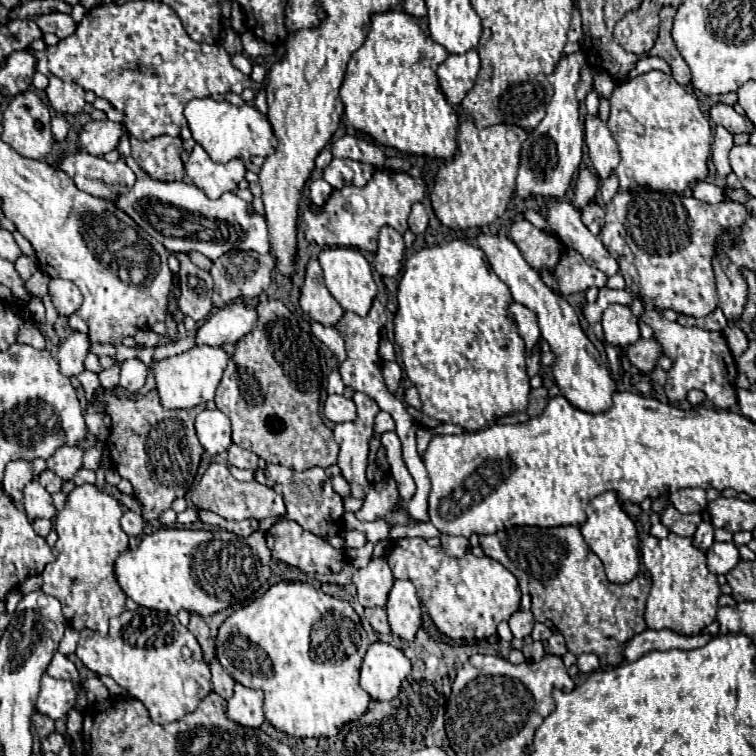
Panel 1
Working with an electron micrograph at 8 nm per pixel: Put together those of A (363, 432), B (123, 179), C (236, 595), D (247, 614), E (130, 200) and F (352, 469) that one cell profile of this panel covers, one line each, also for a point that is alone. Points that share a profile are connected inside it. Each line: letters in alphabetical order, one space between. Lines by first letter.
A F
B
C
D
E

